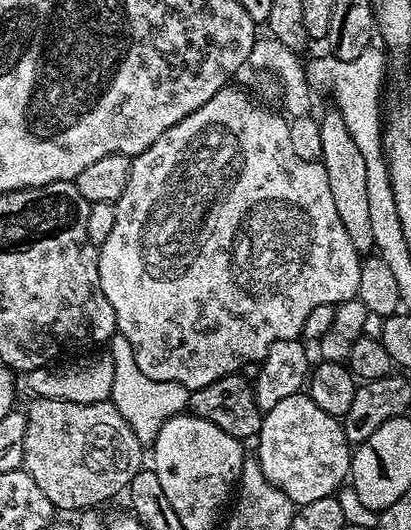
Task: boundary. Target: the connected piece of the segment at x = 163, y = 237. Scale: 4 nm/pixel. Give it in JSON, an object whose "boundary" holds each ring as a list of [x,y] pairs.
{"boundary":[[[231,89],[218,90],[197,108],[197,112],[189,112],[185,120],[173,124],[173,128],[148,150],[131,158],[129,184],[125,184],[125,192],[121,192],[118,202],[114,203],[113,228],[105,244],[98,247],[101,292],[105,292],[105,300],[113,304],[118,333],[133,344],[137,368],[153,380],[176,382],[186,386],[188,391],[200,390],[226,374],[242,371],[242,366],[250,362],[261,363],[275,341],[293,341],[302,335],[305,320],[313,313],[313,308],[321,308],[321,304],[336,307],[340,302],[348,302],[358,295],[361,284],[361,256],[357,248],[353,248],[353,240],[349,240],[349,232],[345,232],[345,224],[341,224],[341,216],[337,216],[329,176],[325,176],[322,161],[306,162],[293,152],[289,122],[282,113],[274,114],[269,107],[254,102],[245,91]]]}

